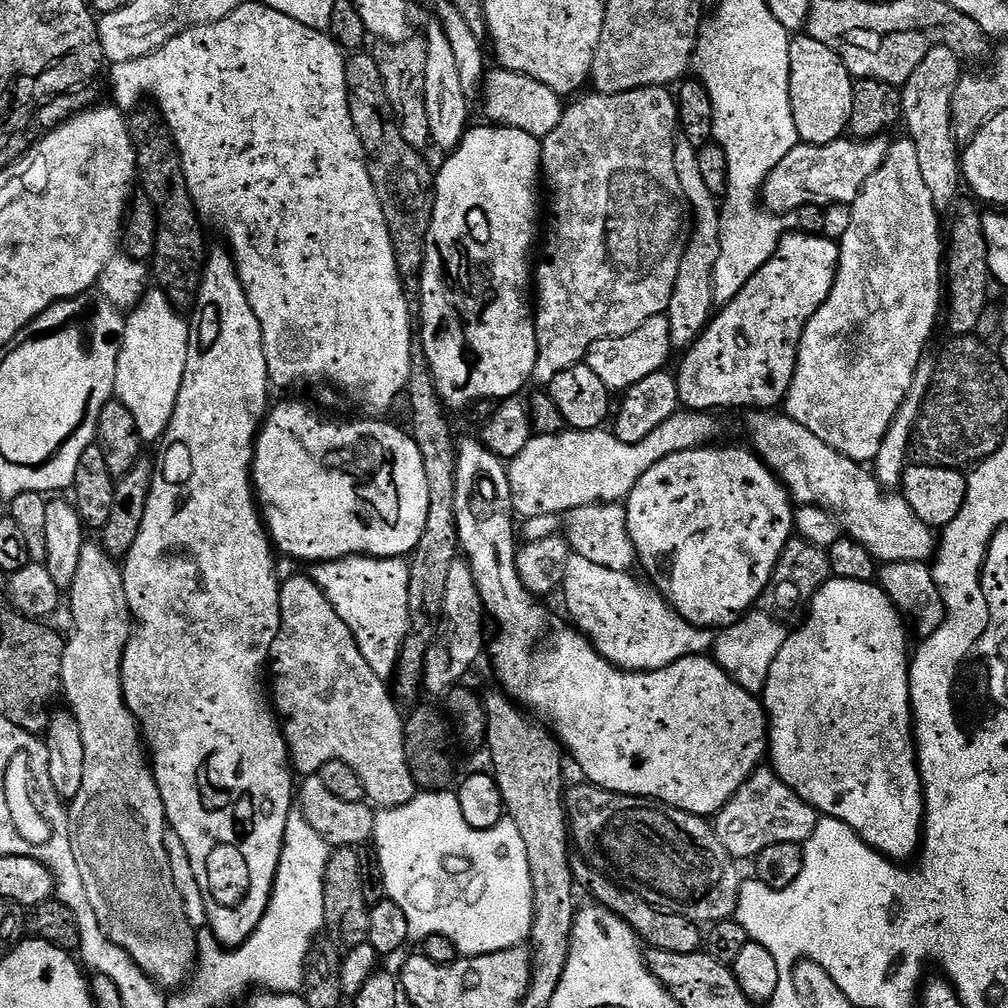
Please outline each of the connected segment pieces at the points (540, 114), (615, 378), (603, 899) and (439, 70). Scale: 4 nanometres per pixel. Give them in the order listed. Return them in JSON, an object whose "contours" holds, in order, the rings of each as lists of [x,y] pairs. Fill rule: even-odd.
{"contours":[[[[499,66],[493,67],[482,81],[482,97],[484,96],[484,112],[493,125],[502,128],[517,128],[526,134],[543,138],[551,134],[554,126],[562,118],[565,101],[550,86],[542,86],[542,82],[534,82],[534,78],[511,72]]],[[[667,315],[650,318],[650,322],[642,322],[634,334],[626,334],[618,338],[606,338],[594,342],[590,346],[586,362],[602,382],[613,393],[623,393],[630,386],[642,382],[642,378],[650,378],[650,374],[665,371],[668,355],[673,355],[674,349],[671,344],[670,322]]],[[[573,859],[571,863],[572,878],[575,887],[579,891],[581,888],[582,891],[589,892],[596,899],[593,901],[599,907],[610,910],[618,918],[622,918],[622,922],[626,922],[626,926],[633,928],[637,937],[648,948],[670,950],[670,954],[694,954],[695,952],[701,951],[705,933],[702,931],[699,923],[696,923],[690,918],[682,918],[682,914],[663,912],[662,909],[655,908],[650,902],[638,898],[638,894],[626,890],[621,884],[615,884],[606,874],[594,870],[582,859]]],[[[432,22],[426,33],[426,114],[430,118],[432,144],[440,147],[444,154],[450,154],[460,145],[470,127],[468,100],[470,96],[462,90],[462,78],[458,74],[458,61],[450,47],[450,38],[446,38],[440,23]]]]}

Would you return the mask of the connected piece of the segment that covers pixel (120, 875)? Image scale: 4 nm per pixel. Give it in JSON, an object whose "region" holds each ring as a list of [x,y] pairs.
{"region":[[[86,542],[82,546],[81,557],[78,558],[78,574],[74,574],[70,595],[72,624],[76,629],[72,632],[72,640],[70,636],[64,646],[60,682],[62,696],[68,699],[67,711],[78,722],[84,751],[82,790],[78,790],[68,808],[68,829],[74,862],[78,866],[78,875],[82,878],[82,886],[86,888],[86,898],[90,900],[100,929],[119,948],[124,948],[132,961],[157,986],[164,990],[176,990],[189,979],[197,963],[197,933],[188,924],[185,897],[176,885],[172,860],[164,845],[166,821],[162,794],[158,790],[156,775],[152,772],[149,753],[142,743],[140,726],[124,700],[124,683],[120,671],[128,638],[134,631],[124,574],[121,565],[99,543]]]}

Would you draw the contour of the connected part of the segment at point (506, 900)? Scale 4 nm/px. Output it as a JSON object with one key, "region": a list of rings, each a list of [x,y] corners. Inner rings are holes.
{"region":[[[421,791],[408,804],[376,812],[374,845],[384,879],[387,899],[402,906],[409,933],[417,937],[441,936],[454,942],[457,953],[485,956],[498,950],[521,947],[532,935],[534,918],[534,886],[530,882],[526,842],[518,834],[518,826],[510,819],[498,821],[492,828],[478,830],[462,818],[462,806],[456,792]]]}

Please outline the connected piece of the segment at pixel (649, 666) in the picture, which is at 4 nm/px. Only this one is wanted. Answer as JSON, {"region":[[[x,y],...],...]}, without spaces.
{"region":[[[575,554],[569,555],[568,561],[564,563],[562,593],[564,592],[564,604],[568,607],[567,615],[577,629],[587,633],[593,648],[605,660],[626,672],[653,672],[687,656],[707,653],[713,647],[714,636],[709,629],[695,628],[690,622],[686,622],[668,605],[663,596],[643,583],[640,585],[634,577],[635,575],[627,572],[606,570],[606,566],[597,566],[587,558]]]}

